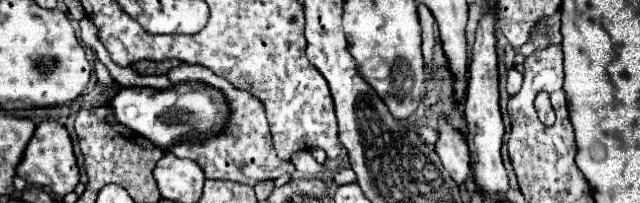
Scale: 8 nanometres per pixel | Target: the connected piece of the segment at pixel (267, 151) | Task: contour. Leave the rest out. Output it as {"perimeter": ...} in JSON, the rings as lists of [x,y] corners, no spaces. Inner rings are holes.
{"perimeter":[[[88,17],[82,19],[79,25],[82,41],[95,51],[98,59],[108,68],[113,79],[122,87],[144,87],[146,85],[146,87],[154,87],[154,89],[162,91],[162,89],[170,87],[170,83],[174,85],[174,83],[182,83],[182,81],[202,81],[206,85],[216,87],[218,91],[222,91],[228,97],[230,117],[226,119],[224,129],[216,137],[210,137],[210,139],[204,139],[204,141],[196,141],[196,143],[186,141],[186,143],[178,143],[178,145],[168,147],[168,151],[172,151],[176,157],[186,157],[186,159],[196,161],[202,167],[206,179],[236,181],[236,183],[254,187],[260,181],[276,181],[284,173],[290,173],[290,175],[294,173],[294,165],[290,161],[280,161],[276,157],[276,151],[272,147],[270,127],[268,127],[268,121],[266,121],[266,115],[264,115],[264,107],[262,107],[262,103],[254,95],[250,95],[248,91],[242,91],[242,89],[232,87],[226,79],[214,75],[210,69],[206,69],[202,65],[186,65],[184,63],[184,65],[172,69],[168,75],[160,75],[160,77],[152,77],[152,75],[150,77],[144,77],[144,75],[138,75],[132,67],[120,67],[110,59],[108,51],[106,51],[98,39],[96,26]]]}

